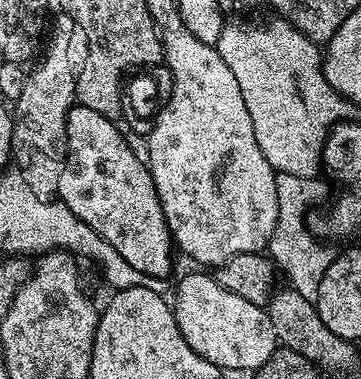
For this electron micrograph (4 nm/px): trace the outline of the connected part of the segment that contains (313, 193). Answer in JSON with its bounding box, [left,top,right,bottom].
[267,174,334,301]

